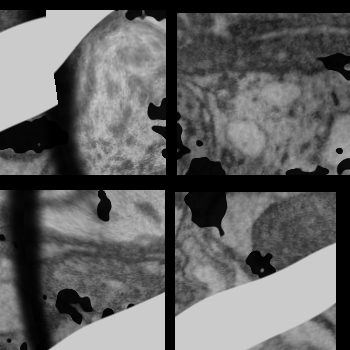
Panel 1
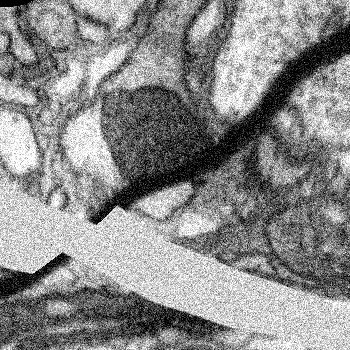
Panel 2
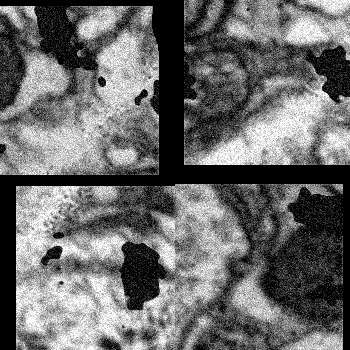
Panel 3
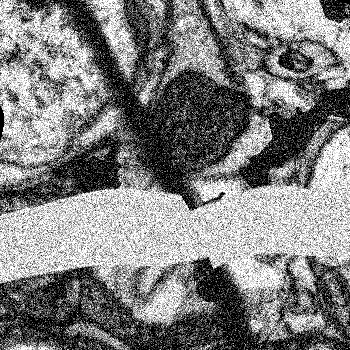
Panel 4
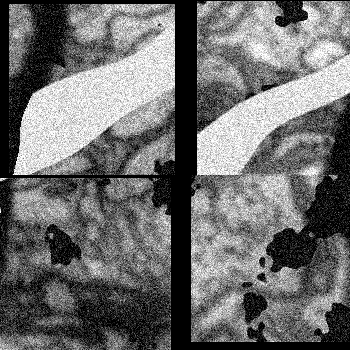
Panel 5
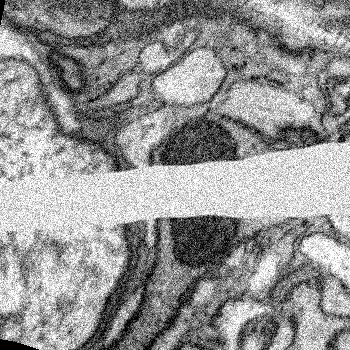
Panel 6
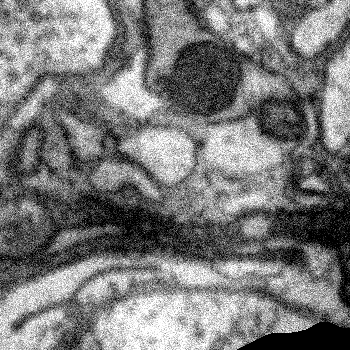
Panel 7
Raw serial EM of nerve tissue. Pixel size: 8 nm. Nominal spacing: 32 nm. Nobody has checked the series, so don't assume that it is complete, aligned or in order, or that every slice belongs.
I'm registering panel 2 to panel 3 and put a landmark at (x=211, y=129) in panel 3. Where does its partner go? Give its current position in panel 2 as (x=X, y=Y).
(x=345, y=285)

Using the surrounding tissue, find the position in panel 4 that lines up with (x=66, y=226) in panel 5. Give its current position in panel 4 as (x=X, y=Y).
(x=271, y=293)

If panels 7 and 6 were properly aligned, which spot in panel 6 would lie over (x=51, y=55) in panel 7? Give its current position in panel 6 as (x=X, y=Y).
(x=61, y=155)

